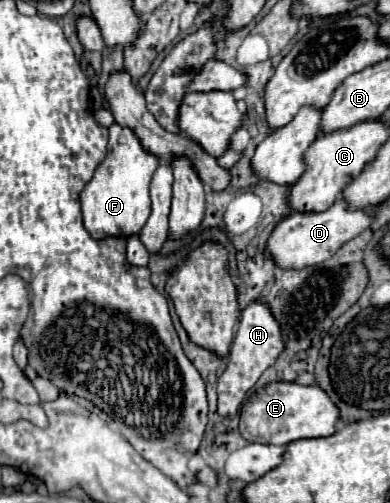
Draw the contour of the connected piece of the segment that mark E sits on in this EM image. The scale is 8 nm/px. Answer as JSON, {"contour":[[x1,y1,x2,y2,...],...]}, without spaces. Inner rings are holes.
{"contour":[[274,382,256,390,240,410,240,434,248,442,290,444,302,438,322,438,336,432,340,420,338,406,316,384,304,386,296,382]]}

